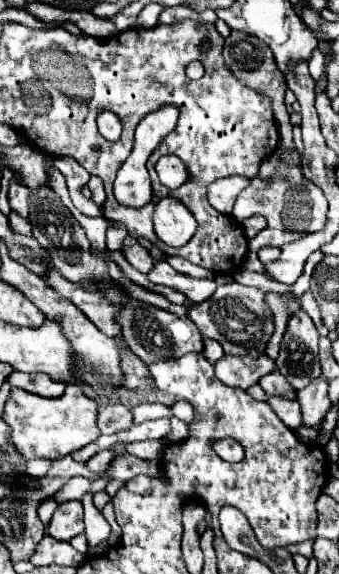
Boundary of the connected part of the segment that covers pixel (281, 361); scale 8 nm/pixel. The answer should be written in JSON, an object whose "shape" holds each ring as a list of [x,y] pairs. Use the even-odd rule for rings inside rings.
{"shape":[[[304,308],[290,316],[276,362],[294,390],[308,386],[312,378],[322,374],[318,362],[318,330]]]}

